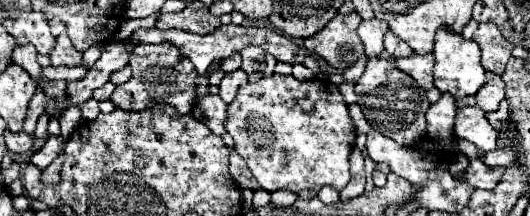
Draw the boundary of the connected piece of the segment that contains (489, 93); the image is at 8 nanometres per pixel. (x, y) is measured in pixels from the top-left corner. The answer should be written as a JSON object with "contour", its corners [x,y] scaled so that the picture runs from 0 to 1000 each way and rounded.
{"contour":[[[928,333],[917,352],[917,389],[902,417],[898,472],[913,519],[940,509],[940,481],[951,463],[951,370]]]}

